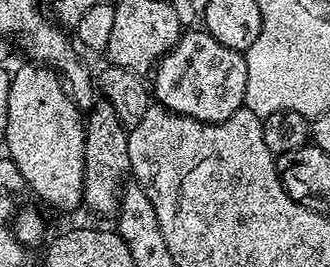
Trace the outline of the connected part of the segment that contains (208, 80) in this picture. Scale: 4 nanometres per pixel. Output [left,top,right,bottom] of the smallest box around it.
[151,31,247,125]

